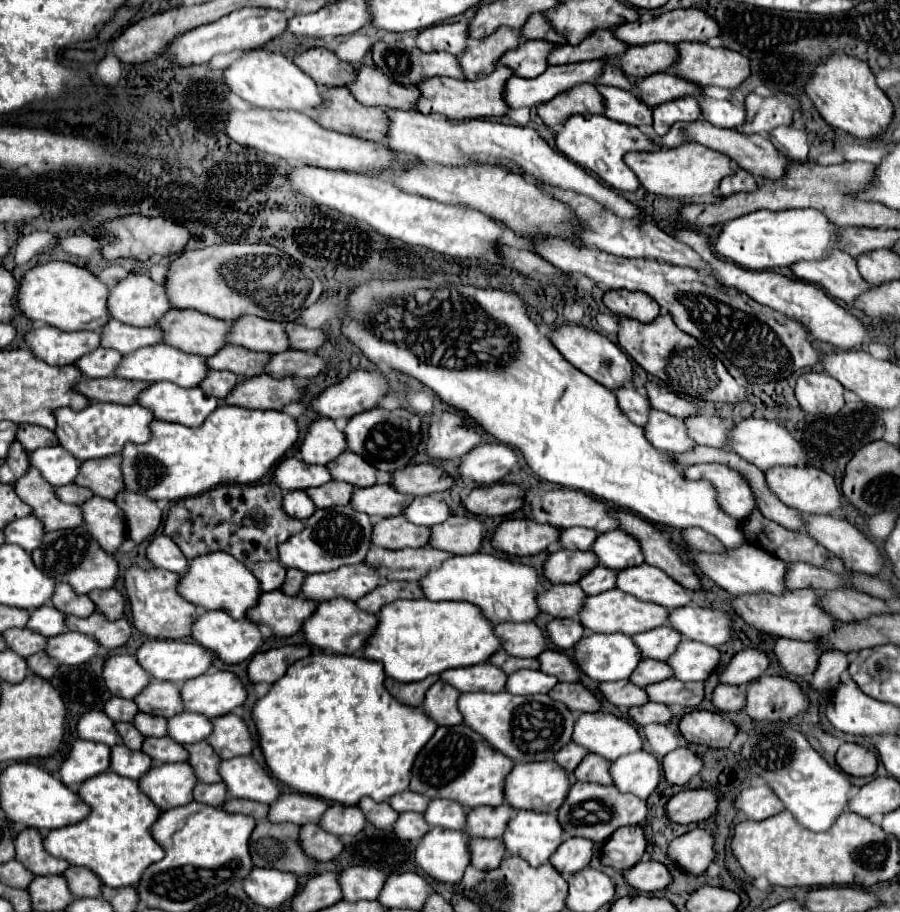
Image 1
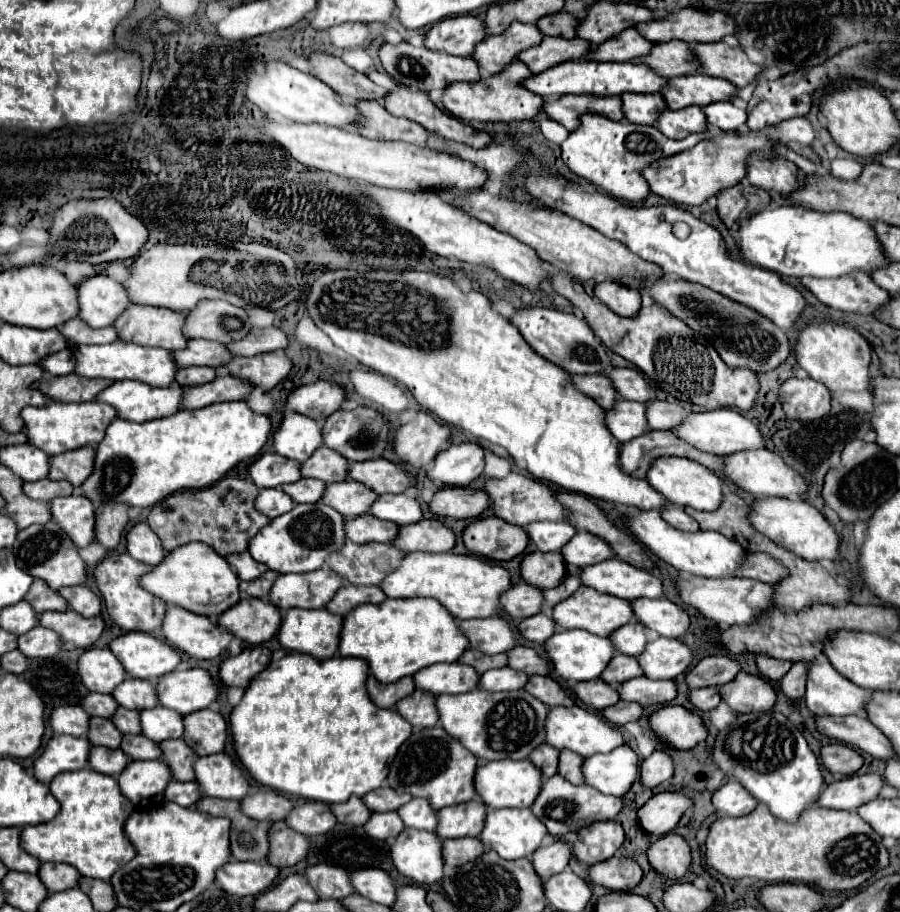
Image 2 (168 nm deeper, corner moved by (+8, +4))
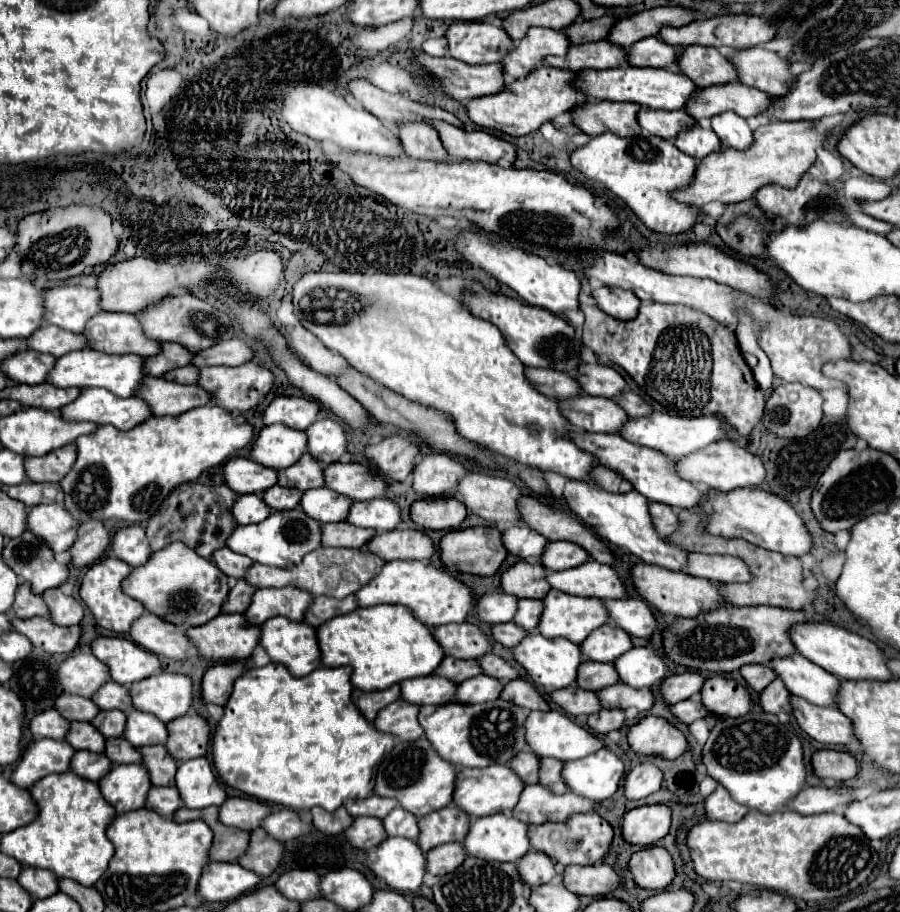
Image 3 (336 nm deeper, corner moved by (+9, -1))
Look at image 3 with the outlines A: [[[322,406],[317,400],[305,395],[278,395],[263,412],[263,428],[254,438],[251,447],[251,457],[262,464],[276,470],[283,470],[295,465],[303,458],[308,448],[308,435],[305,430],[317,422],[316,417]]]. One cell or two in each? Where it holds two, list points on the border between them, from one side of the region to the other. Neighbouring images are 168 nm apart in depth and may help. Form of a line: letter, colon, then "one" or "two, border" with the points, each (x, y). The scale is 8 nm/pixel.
A: two, border (264, 425), (278, 422), (304, 431)

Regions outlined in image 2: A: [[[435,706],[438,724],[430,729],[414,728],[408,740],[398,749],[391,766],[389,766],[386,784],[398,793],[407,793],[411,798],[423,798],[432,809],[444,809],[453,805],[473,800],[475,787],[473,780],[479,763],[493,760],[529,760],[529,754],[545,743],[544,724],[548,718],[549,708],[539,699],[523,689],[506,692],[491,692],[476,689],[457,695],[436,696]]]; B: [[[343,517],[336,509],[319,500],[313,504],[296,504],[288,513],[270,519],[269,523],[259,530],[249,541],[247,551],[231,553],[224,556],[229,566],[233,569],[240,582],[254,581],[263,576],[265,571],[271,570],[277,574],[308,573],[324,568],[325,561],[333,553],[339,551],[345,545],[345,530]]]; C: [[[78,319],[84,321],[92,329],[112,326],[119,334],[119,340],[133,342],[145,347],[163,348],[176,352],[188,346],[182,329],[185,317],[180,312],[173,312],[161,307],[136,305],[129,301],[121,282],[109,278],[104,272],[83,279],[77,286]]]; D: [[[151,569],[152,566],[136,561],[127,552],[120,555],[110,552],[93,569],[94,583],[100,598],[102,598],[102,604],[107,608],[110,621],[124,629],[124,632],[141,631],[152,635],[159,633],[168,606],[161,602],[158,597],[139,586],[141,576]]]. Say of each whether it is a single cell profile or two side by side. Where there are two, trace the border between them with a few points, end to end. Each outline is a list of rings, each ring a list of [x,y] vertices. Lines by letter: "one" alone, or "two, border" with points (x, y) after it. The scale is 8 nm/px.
A: two, border (438, 724), (455, 737), (479, 762)
B: two, border (247, 550), (258, 560), (268, 569)
C: two, border (131, 304), (111, 323), (112, 325)
D: one

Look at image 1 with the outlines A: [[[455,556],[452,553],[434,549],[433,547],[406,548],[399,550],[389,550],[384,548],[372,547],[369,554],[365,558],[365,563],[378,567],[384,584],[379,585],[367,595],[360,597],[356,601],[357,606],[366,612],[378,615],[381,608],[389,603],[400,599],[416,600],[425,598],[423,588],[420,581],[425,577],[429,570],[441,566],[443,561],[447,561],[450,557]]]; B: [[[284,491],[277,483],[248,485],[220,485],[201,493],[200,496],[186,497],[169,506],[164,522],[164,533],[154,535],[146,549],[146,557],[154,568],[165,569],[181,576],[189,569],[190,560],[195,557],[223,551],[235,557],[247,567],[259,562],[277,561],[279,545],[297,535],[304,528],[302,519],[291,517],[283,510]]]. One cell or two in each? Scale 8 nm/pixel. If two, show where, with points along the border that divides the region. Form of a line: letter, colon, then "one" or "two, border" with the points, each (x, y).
A: two, border (384, 582), (393, 579), (419, 582)
B: two, border (163, 534), (168, 536), (189, 560)

